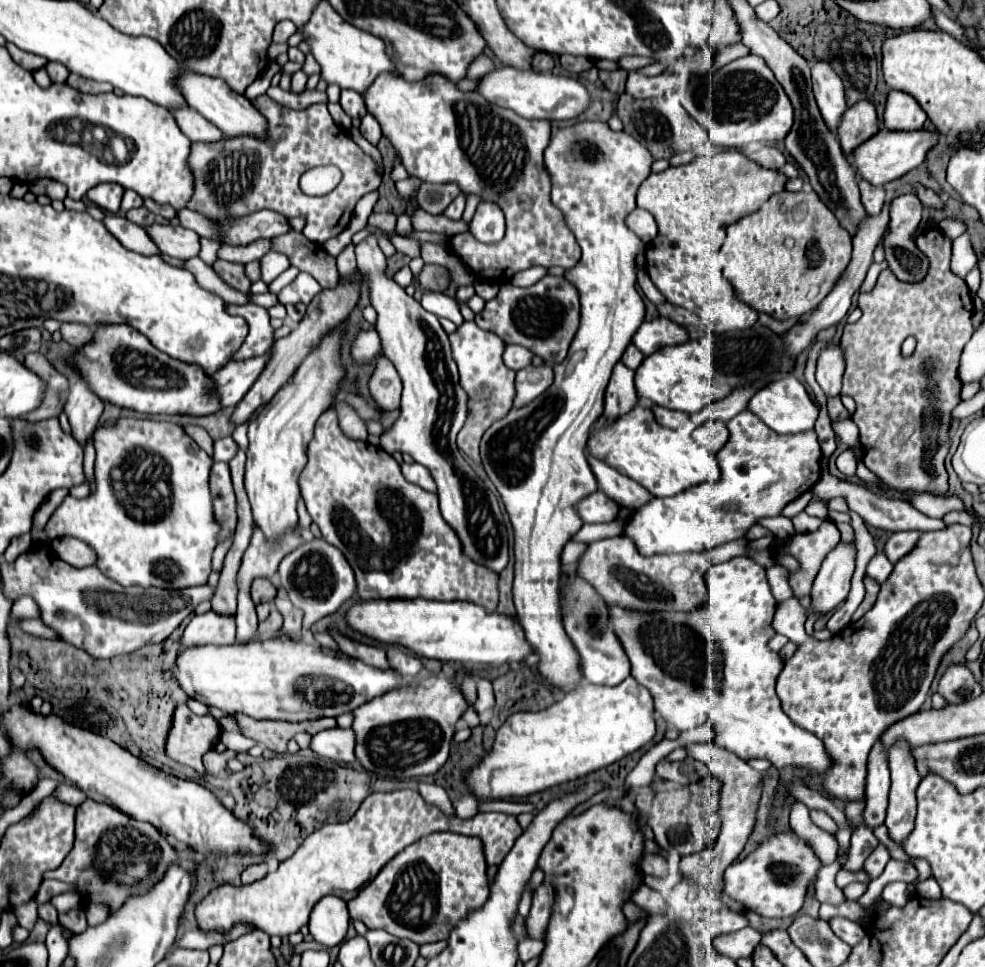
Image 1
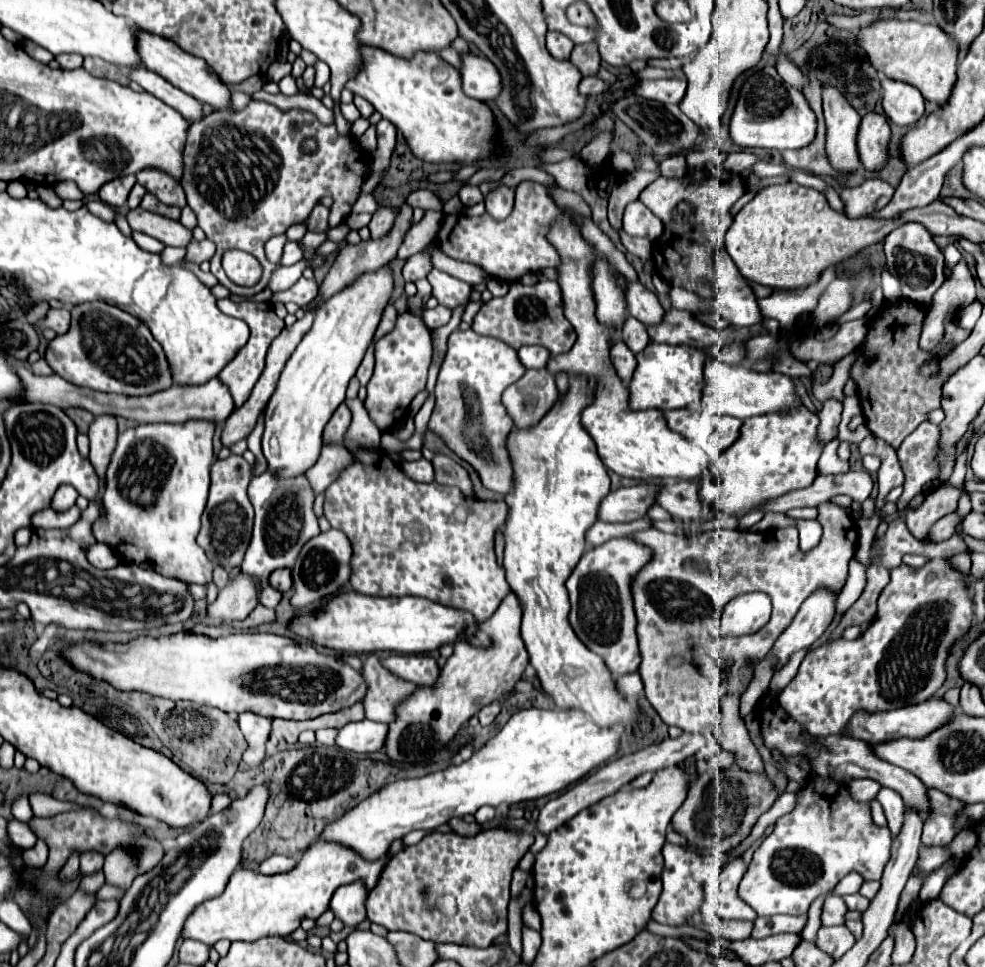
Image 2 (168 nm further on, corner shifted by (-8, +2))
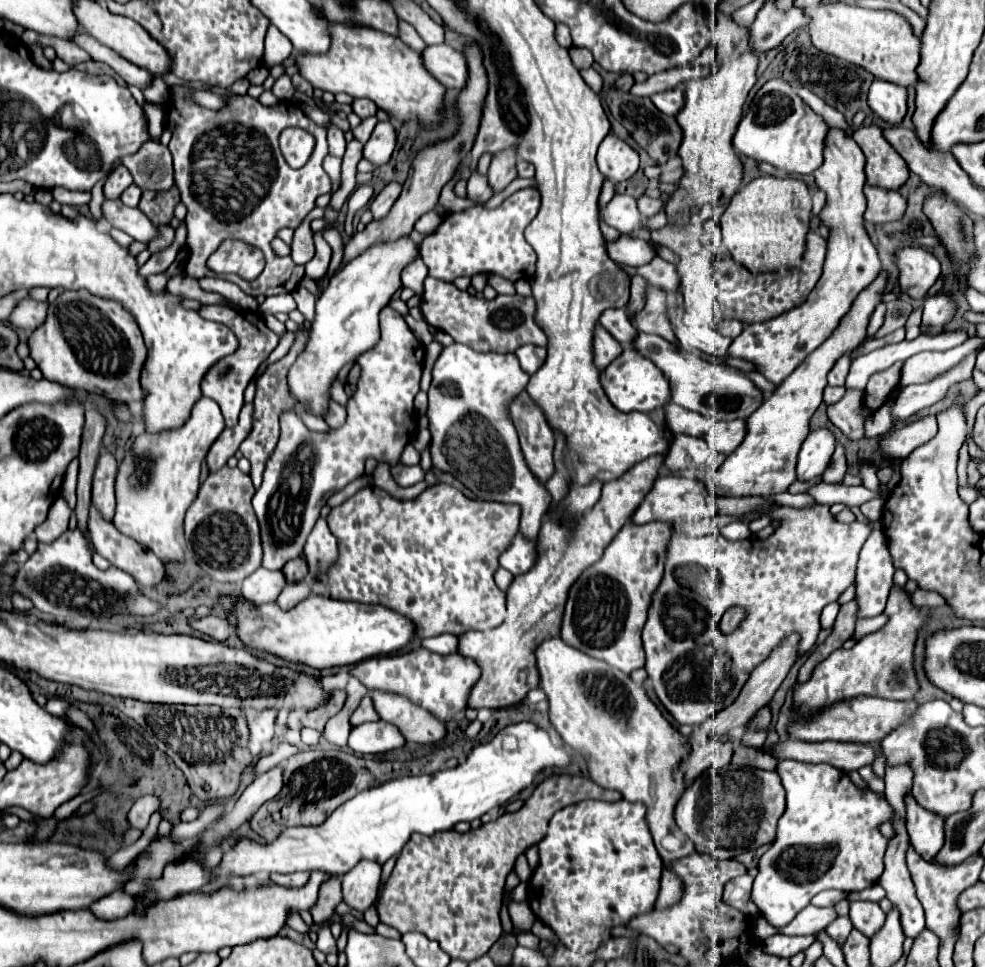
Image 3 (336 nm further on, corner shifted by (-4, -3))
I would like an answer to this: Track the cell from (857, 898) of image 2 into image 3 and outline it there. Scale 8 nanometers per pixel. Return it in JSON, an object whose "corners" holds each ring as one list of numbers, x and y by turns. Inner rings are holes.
{"corners":[[850,902,850,920,868,938,882,928,886,914,876,902]]}

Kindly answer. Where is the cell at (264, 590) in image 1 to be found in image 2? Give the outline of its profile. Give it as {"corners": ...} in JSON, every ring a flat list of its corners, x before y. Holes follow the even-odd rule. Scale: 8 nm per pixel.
{"corners":[[276,569,276,571,272,571,270,585,276,587,278,591,286,593,292,587,292,571,290,569]]}

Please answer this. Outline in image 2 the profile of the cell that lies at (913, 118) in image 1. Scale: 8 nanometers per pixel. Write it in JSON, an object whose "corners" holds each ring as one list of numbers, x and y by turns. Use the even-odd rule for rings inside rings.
{"corners":[[880,77,882,83,882,107,886,117,896,125,914,125,924,115,922,93,902,81]]}

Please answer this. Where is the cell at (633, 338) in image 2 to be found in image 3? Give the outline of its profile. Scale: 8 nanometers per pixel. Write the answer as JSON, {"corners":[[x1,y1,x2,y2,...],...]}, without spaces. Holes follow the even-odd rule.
{"corners":[[624,308,620,310,606,310,600,318,600,324,622,344,622,346,630,346,632,340,636,340,638,330,636,326,630,322,628,314]]}

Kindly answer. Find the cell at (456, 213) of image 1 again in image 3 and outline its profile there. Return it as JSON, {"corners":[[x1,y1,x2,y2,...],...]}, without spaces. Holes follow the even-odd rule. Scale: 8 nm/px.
{"corners":[[474,172,470,176,470,180,468,180,468,194,466,194,466,198,470,198,476,204,480,204,480,202,486,202,490,196,492,196,492,190,488,186,486,176,480,176,480,174]]}

